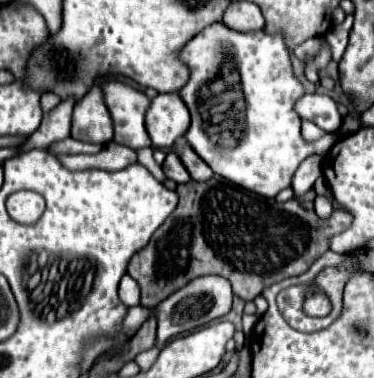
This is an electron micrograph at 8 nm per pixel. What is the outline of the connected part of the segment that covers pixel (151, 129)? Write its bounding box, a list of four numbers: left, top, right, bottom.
[146,93,190,149]

